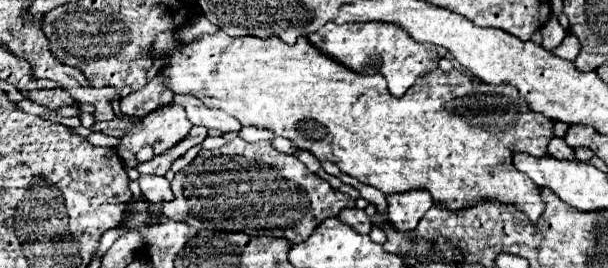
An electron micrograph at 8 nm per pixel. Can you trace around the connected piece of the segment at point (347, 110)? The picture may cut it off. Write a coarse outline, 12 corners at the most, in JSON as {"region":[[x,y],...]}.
{"region":[[202,35],[166,85],[384,195],[538,185],[554,121],[438,69],[398,99],[304,37]]}

